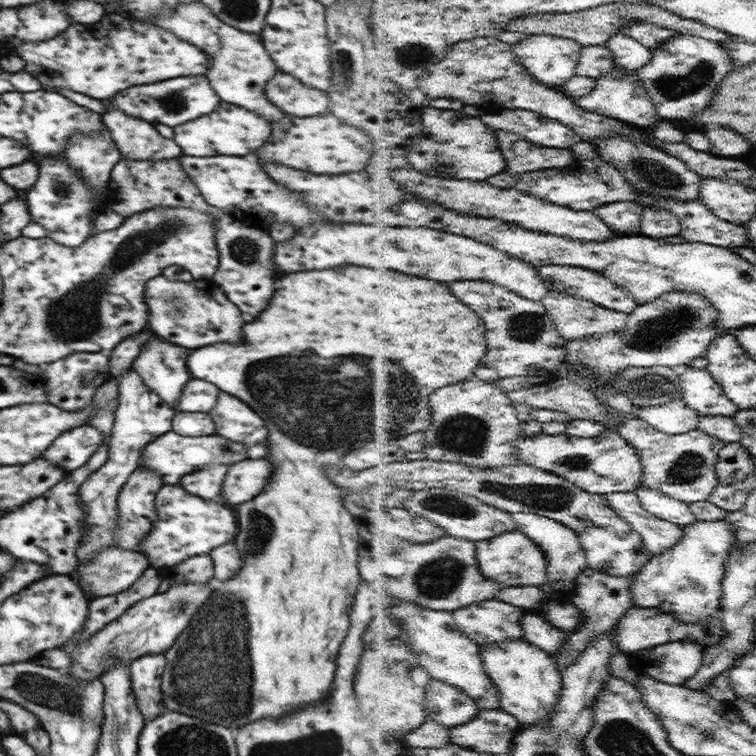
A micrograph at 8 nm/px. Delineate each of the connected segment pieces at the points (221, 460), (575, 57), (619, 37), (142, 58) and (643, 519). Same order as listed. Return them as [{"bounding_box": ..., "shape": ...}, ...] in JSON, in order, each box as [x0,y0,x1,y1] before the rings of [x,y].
[{"bounding_box":[140,432,247,485],"shape":[[[166,432],[149,442],[141,452],[140,467],[146,467],[158,473],[164,485],[178,485],[181,480],[195,470],[204,470],[214,464],[234,464],[246,457],[247,446],[223,436],[180,436],[177,432]]]},{"bounding_box":[514,33,586,89],"shape":[[[544,33],[528,36],[527,39],[516,43],[514,47],[518,57],[535,77],[543,80],[543,83],[563,89],[569,80],[578,75],[578,64],[586,46],[570,37]]]},{"bounding_box":[608,32,654,73],"shape":[[[625,32],[612,36],[608,45],[614,51],[616,67],[629,73],[640,73],[654,60],[653,49]]]},{"bounding_box":[14,16,210,100],"shape":[[[105,16],[94,24],[74,24],[60,36],[14,48],[14,54],[26,58],[26,72],[38,76],[44,88],[68,88],[98,100],[110,98],[134,84],[152,84],[178,76],[206,74],[210,58],[200,48],[186,44],[174,34],[152,23],[122,18],[126,22],[114,24],[116,17]]]},{"bounding_box":[606,491,686,554],"shape":[[[634,491],[613,492],[606,494],[610,504],[642,534],[649,549],[655,554],[662,554],[677,546],[686,537],[684,527],[674,521],[656,516],[643,504],[641,496]]]}]

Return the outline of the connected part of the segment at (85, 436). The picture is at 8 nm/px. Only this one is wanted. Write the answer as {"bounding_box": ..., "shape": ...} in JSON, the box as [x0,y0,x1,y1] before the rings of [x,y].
{"bounding_box":[44,424,105,472],"shape":[[[88,424],[77,426],[54,440],[44,452],[44,458],[70,472],[84,466],[103,442],[105,438],[100,429]]]}

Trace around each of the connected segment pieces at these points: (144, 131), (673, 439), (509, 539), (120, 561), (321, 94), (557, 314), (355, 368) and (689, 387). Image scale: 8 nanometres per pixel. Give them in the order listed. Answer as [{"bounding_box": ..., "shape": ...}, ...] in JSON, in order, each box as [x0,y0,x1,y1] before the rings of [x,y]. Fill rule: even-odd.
[{"bounding_box":[104,104,182,160],"shape":[[[106,104],[106,106],[108,106],[108,112],[104,114],[104,124],[108,126],[111,139],[114,140],[116,148],[124,154],[124,158],[128,158],[128,160],[164,160],[164,158],[182,157],[182,148],[178,146],[178,143],[175,140],[162,138],[152,124],[126,116],[120,110],[112,108],[110,104]]]},{"bounding_box":[620,416,727,504],"shape":[[[642,416],[632,417],[620,426],[621,433],[642,453],[645,464],[643,485],[657,488],[688,504],[710,501],[720,486],[717,464],[727,442],[702,428],[684,434],[671,435],[662,432]]]},{"bounding_box":[478,530,549,587],"shape":[[[522,530],[506,532],[494,539],[478,541],[481,569],[486,576],[500,581],[504,587],[540,586],[549,580],[549,558],[545,550]]]},{"bounding_box":[78,547,150,598],"shape":[[[120,547],[105,548],[90,562],[78,566],[78,584],[94,598],[115,595],[130,588],[150,566],[140,551]]]},{"bounding_box":[265,71,330,118],"shape":[[[276,71],[268,80],[265,95],[289,116],[302,118],[329,112],[330,99],[325,91],[310,88],[283,71]]]},{"bounding_box":[542,291,630,341],"shape":[[[551,291],[542,301],[569,341],[585,336],[604,336],[626,329],[630,315],[606,308],[571,293]]]},{"bounding_box":[161,266,489,730],"shape":[[[342,266],[342,268],[328,268],[328,270],[312,270],[312,272],[294,272],[294,274],[288,274],[288,276],[284,276],[282,280],[280,280],[280,286],[278,286],[278,290],[276,290],[276,294],[274,294],[274,298],[272,298],[272,302],[270,302],[270,306],[254,320],[254,322],[248,322],[246,324],[246,328],[244,328],[244,340],[242,340],[242,344],[214,344],[214,346],[208,346],[208,348],[198,348],[198,350],[194,350],[190,356],[188,356],[186,364],[187,369],[190,370],[191,378],[200,378],[200,380],[207,380],[214,384],[220,391],[226,392],[226,394],[232,394],[234,398],[238,396],[240,400],[244,400],[250,408],[254,409],[254,412],[258,413],[258,416],[262,416],[262,420],[266,418],[266,428],[270,428],[270,436],[267,436],[266,443],[269,445],[270,450],[270,460],[274,460],[274,464],[276,464],[276,470],[274,470],[274,476],[272,476],[272,482],[262,490],[262,494],[258,494],[258,496],[254,497],[254,500],[249,500],[248,502],[242,503],[237,505],[238,506],[238,527],[239,531],[235,539],[233,540],[238,552],[242,554],[242,558],[244,558],[244,562],[242,563],[242,570],[238,571],[232,578],[228,580],[221,581],[220,580],[213,580],[210,582],[210,585],[213,587],[212,596],[199,608],[198,611],[195,612],[195,615],[190,619],[189,625],[180,633],[180,636],[176,639],[176,642],[169,647],[169,649],[165,652],[166,657],[166,668],[161,676],[161,689],[163,694],[163,705],[165,708],[165,712],[174,711],[174,712],[181,712],[182,714],[193,716],[199,718],[200,720],[209,722],[210,724],[217,724],[218,726],[224,726],[231,728],[233,730],[237,730],[241,726],[245,724],[250,724],[250,722],[254,722],[254,720],[260,720],[261,718],[281,718],[281,716],[286,716],[287,714],[291,714],[291,712],[295,712],[301,706],[305,706],[305,704],[317,704],[320,702],[322,698],[326,698],[326,692],[330,690],[330,686],[332,686],[332,680],[334,680],[334,672],[336,672],[336,656],[338,656],[338,650],[340,650],[340,644],[342,644],[342,640],[344,640],[344,636],[346,636],[346,632],[348,632],[348,626],[350,626],[350,616],[348,616],[348,610],[350,610],[351,606],[354,604],[355,601],[355,592],[361,583],[361,573],[360,573],[360,555],[363,551],[363,546],[360,546],[360,550],[358,550],[358,544],[360,542],[364,542],[364,538],[366,535],[366,531],[363,529],[358,532],[358,526],[362,528],[360,524],[356,524],[358,519],[356,520],[346,512],[346,508],[344,508],[344,504],[342,504],[342,496],[340,496],[340,490],[338,490],[338,486],[334,486],[328,478],[326,478],[326,474],[324,474],[324,464],[334,464],[334,466],[342,466],[342,454],[346,454],[346,452],[350,452],[350,450],[356,450],[356,448],[360,448],[362,444],[368,443],[390,443],[390,444],[398,444],[401,438],[408,436],[409,434],[414,434],[415,432],[424,431],[426,432],[434,422],[433,417],[433,408],[431,405],[431,396],[438,390],[438,388],[442,389],[444,386],[450,386],[450,384],[459,384],[460,380],[466,380],[470,378],[476,378],[478,367],[481,366],[482,359],[485,358],[486,355],[489,354],[489,336],[488,336],[488,326],[486,326],[486,322],[484,318],[476,312],[476,310],[472,310],[468,304],[464,304],[464,302],[460,302],[458,298],[456,298],[456,294],[452,292],[452,288],[450,288],[450,284],[444,284],[444,282],[438,282],[438,280],[426,280],[426,278],[420,278],[420,276],[410,276],[410,274],[406,274],[406,272],[396,272],[396,270],[372,270],[372,268],[358,268],[358,266]],[[306,350],[312,350],[314,354],[318,354],[318,356],[322,356],[322,358],[334,358],[334,356],[340,356],[338,360],[322,360],[322,358],[318,358],[318,356],[314,356],[314,354],[306,354],[306,356],[302,356]],[[242,690],[244,690],[244,702],[248,702],[248,706],[246,706],[246,712],[244,712],[244,716],[242,716]]]},{"bounding_box":[681,367,741,417],"shape":[[[687,367],[681,370],[684,397],[702,416],[735,417],[741,406],[727,396],[721,381],[707,368]]]}]

